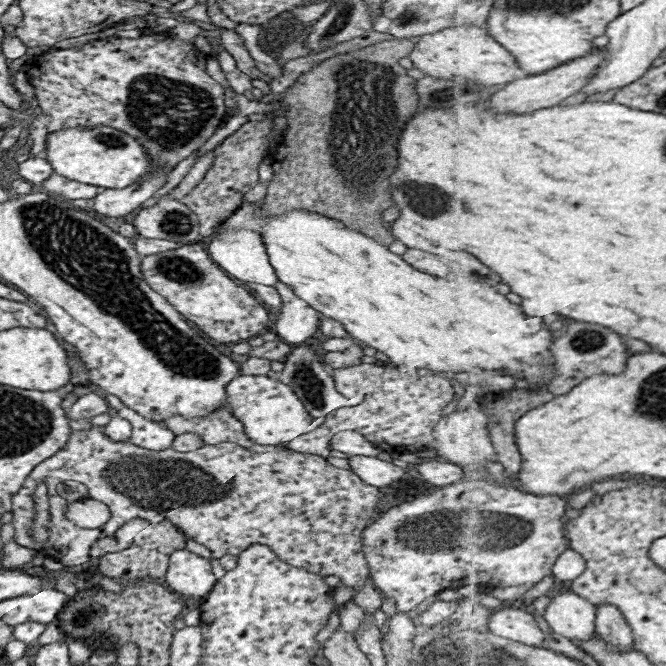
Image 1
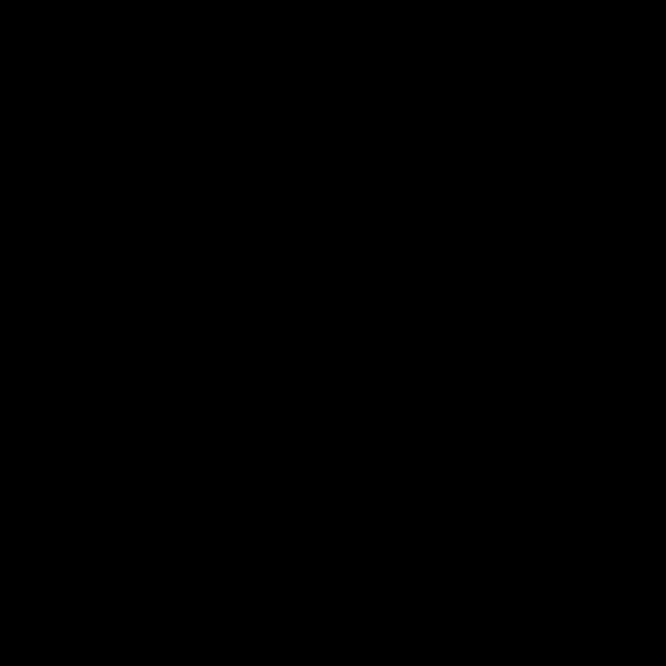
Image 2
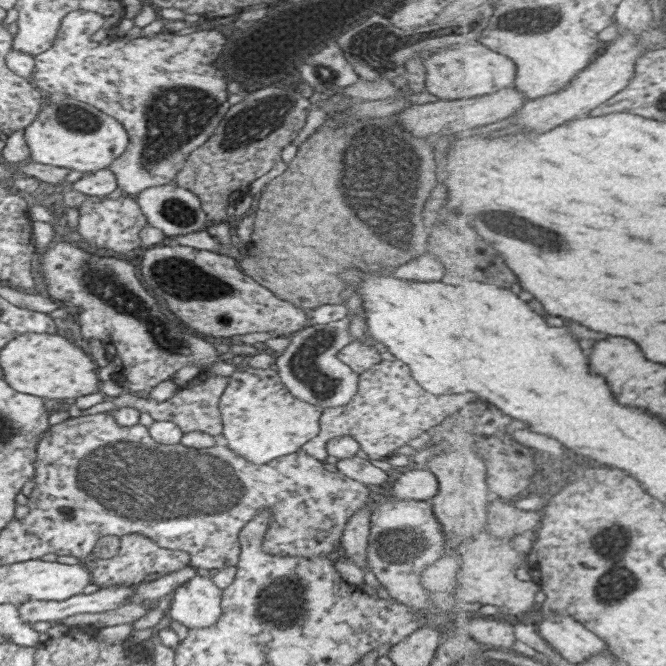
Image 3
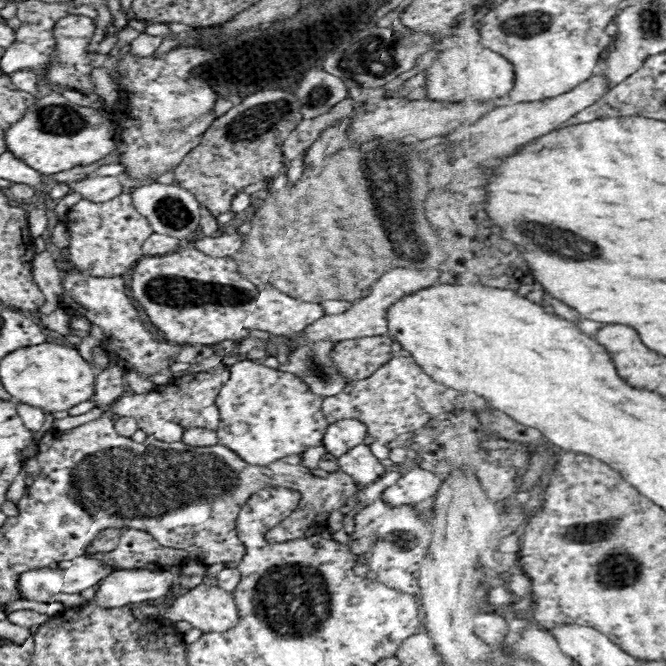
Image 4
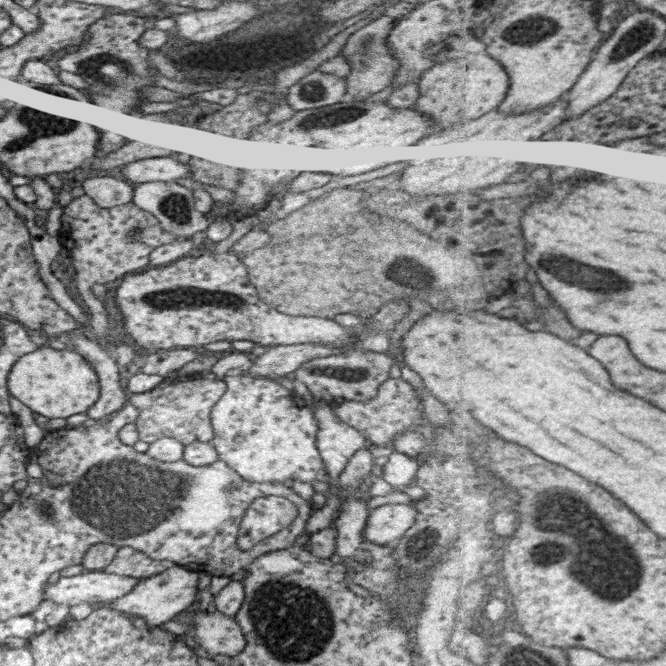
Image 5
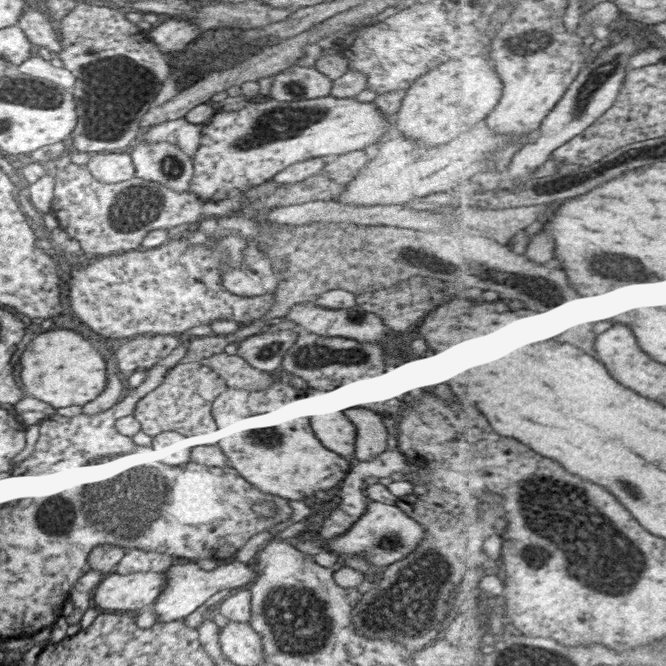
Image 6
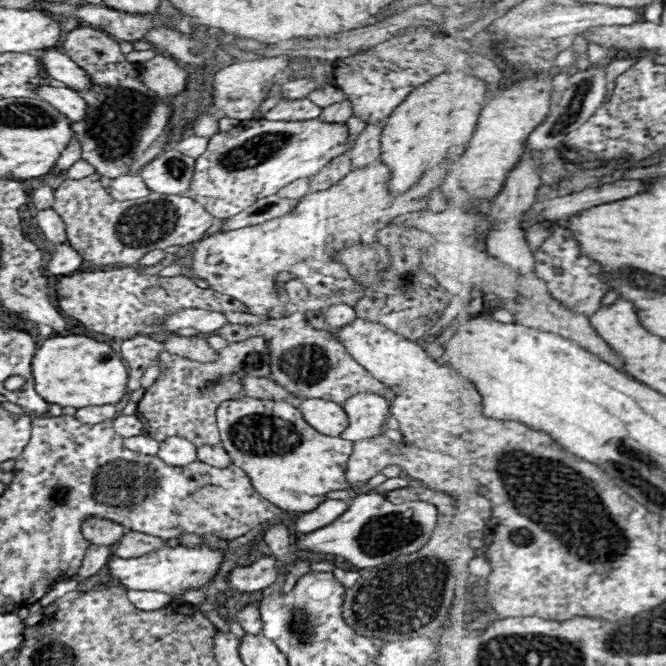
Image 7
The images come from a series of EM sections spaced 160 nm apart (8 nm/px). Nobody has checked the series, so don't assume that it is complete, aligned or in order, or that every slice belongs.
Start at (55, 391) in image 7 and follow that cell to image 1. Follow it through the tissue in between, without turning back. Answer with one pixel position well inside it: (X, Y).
(30, 359)

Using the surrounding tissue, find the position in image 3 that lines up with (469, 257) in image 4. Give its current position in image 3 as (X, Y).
(466, 263)

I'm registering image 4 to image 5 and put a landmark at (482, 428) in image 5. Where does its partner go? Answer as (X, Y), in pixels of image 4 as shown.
(487, 407)

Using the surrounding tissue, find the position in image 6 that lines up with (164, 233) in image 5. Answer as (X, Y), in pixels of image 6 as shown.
(162, 207)

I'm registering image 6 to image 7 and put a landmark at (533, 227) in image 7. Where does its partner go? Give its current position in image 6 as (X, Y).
(537, 225)

